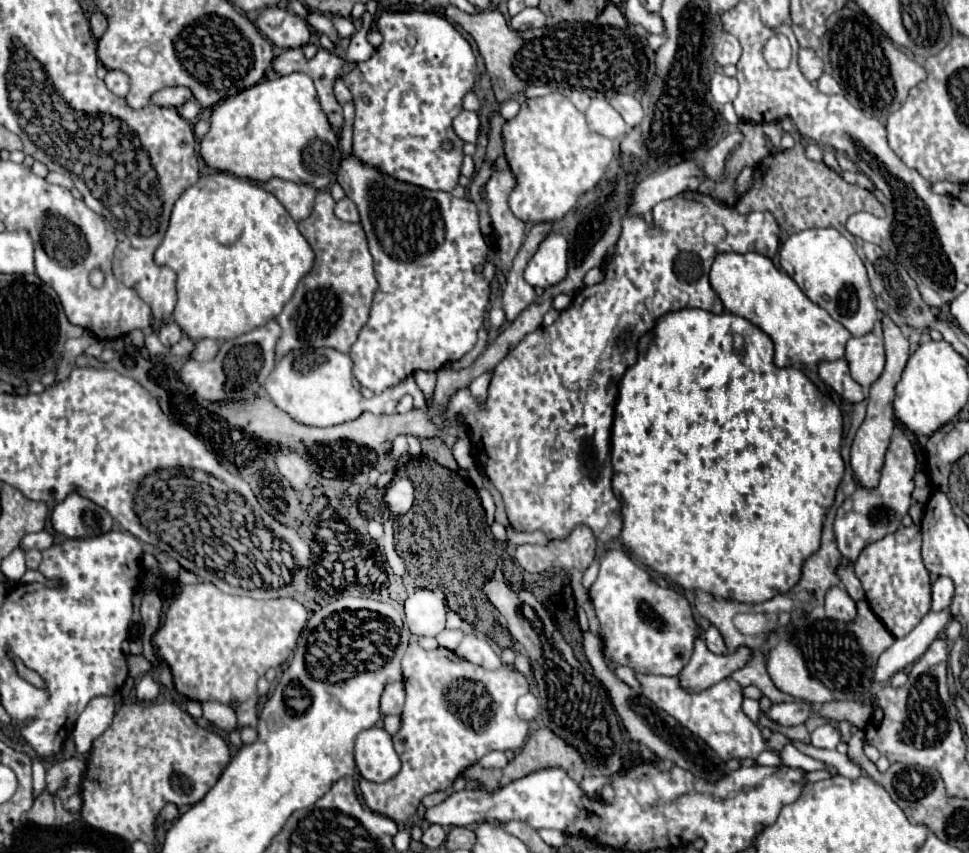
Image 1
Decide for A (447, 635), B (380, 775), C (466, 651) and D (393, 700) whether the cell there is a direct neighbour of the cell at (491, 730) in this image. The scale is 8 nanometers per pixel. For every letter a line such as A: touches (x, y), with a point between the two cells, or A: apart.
A: touches (446, 649)
B: touches (394, 775)
C: touches (476, 663)
D: touches (404, 694)

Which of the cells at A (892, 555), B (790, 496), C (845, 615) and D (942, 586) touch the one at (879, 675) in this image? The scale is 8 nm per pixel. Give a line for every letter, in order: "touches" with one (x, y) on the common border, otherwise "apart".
A: touches (914, 627)
B: apart
C: apart
D: touches (938, 610)

